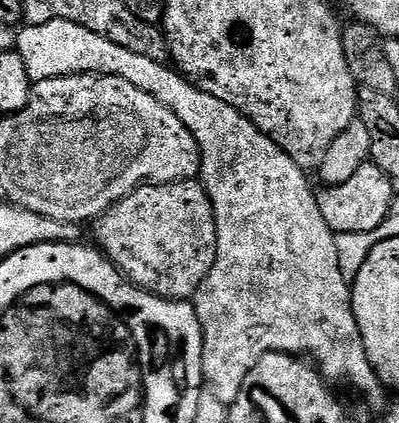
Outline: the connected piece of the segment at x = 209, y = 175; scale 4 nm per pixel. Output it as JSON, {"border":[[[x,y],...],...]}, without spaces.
{"border":[[[54,16],[47,24],[22,25],[16,34],[17,55],[33,83],[69,78],[72,74],[122,78],[127,80],[127,84],[135,84],[135,88],[155,96],[159,104],[175,112],[195,138],[201,153],[199,181],[205,187],[215,212],[217,259],[197,289],[192,304],[197,309],[203,332],[201,376],[215,400],[230,407],[245,386],[251,368],[255,368],[255,364],[268,354],[304,356],[330,384],[350,382],[359,393],[369,398],[377,398],[383,393],[381,381],[367,360],[363,336],[359,336],[359,324],[355,324],[350,279],[339,272],[339,252],[335,252],[337,235],[327,220],[323,220],[323,212],[319,212],[315,186],[309,183],[310,175],[295,164],[295,160],[291,160],[275,140],[267,137],[251,119],[231,108],[231,104],[203,92],[192,82],[185,86],[189,79],[170,65],[127,52],[127,48],[119,48],[119,44],[111,44],[111,40],[103,40],[103,36],[87,32],[87,28],[79,28],[79,24]]]}

